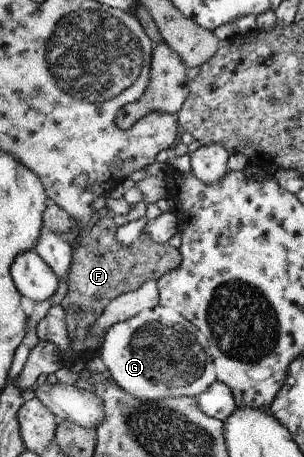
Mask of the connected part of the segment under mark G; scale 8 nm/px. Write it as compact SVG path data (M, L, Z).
M157 305L141 311L137 316L110 326L103 334L99 357L111 379L129 394L145 401L158 401L167 397L199 397L215 382L215 362L210 353L208 337L184 315L173 309Z

